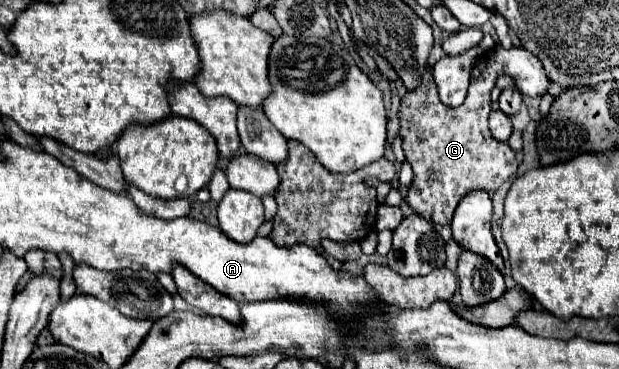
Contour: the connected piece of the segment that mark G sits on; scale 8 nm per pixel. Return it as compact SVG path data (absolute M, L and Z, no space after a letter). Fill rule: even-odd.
M501 45L493 47L479 59L473 69L469 93L461 107L441 105L437 87L431 71L425 71L421 83L407 91L401 99L399 107L399 137L403 141L403 151L407 161L413 167L413 183L407 191L409 207L423 219L439 225L449 225L455 213L457 203L469 191L489 191L499 189L509 177L517 171L515 153L507 143L499 143L491 137L487 127L487 115L491 111L491 89L495 87L495 79L501 73L513 73L517 77L517 87L523 95L541 97L549 87L549 79L541 61L527 53L523 47L503 49Z

